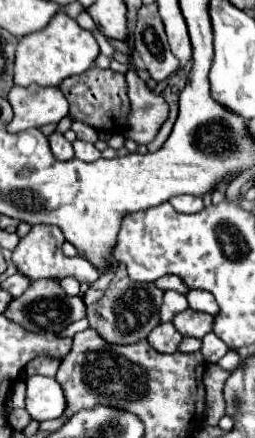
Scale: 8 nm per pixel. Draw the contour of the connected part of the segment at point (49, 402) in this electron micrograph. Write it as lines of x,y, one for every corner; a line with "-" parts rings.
34,375
26,379
26,411
34,421
50,421
66,411
62,387
52,377

